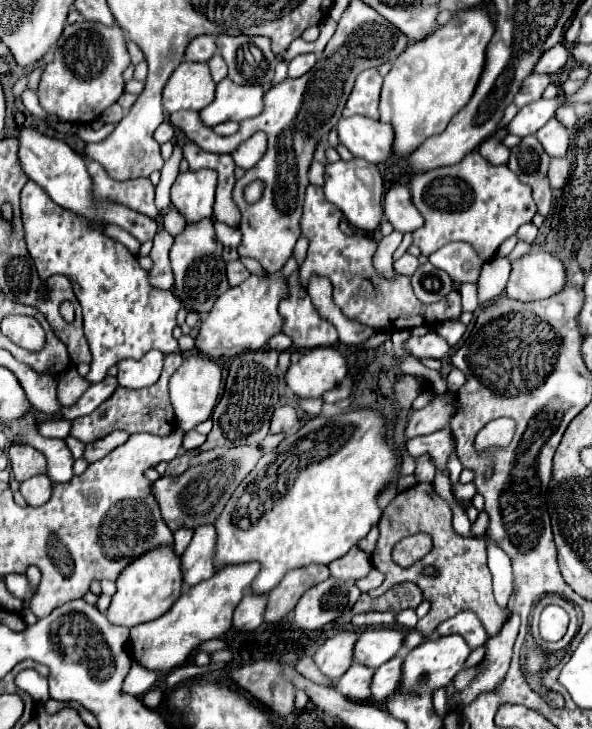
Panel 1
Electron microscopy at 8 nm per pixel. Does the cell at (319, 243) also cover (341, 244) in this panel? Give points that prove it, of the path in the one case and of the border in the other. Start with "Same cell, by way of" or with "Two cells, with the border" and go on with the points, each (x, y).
Same cell, by way of (330, 244)

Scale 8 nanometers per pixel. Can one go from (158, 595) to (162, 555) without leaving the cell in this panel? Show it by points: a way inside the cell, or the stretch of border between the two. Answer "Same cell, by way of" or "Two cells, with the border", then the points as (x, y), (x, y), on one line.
Same cell, by way of (159, 575)

